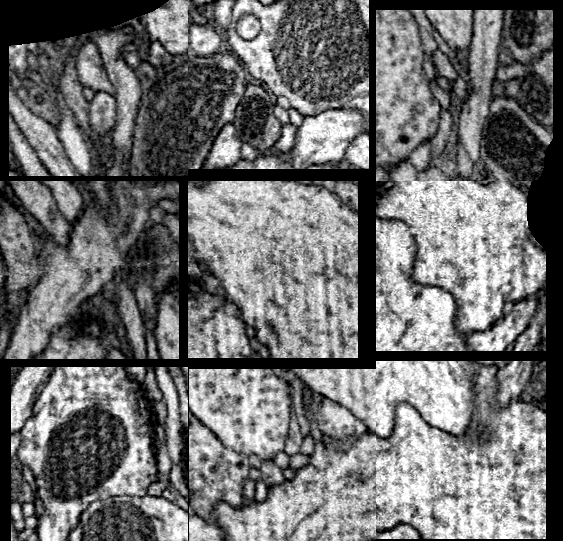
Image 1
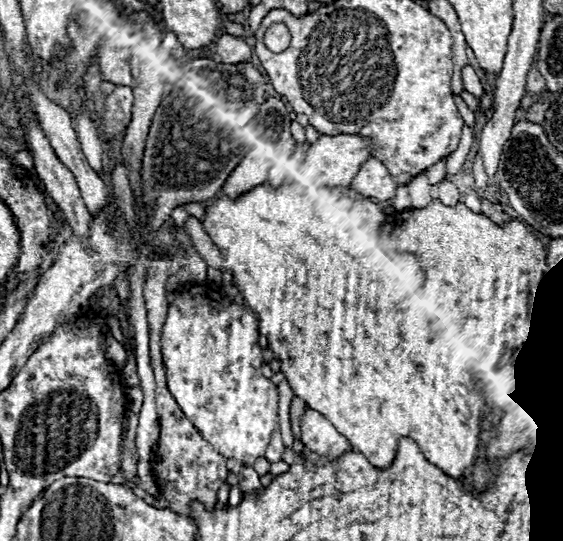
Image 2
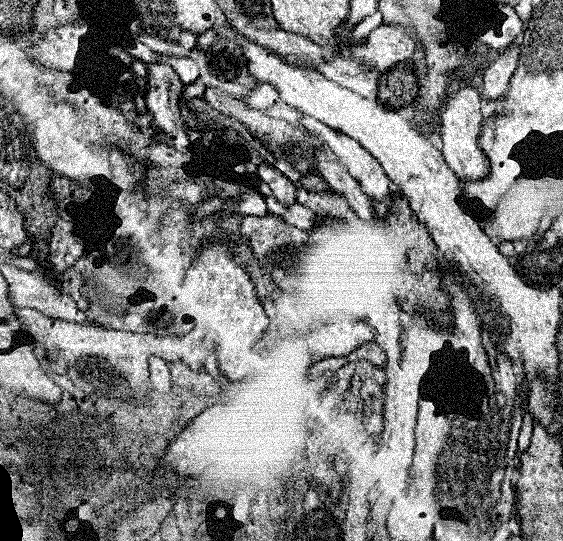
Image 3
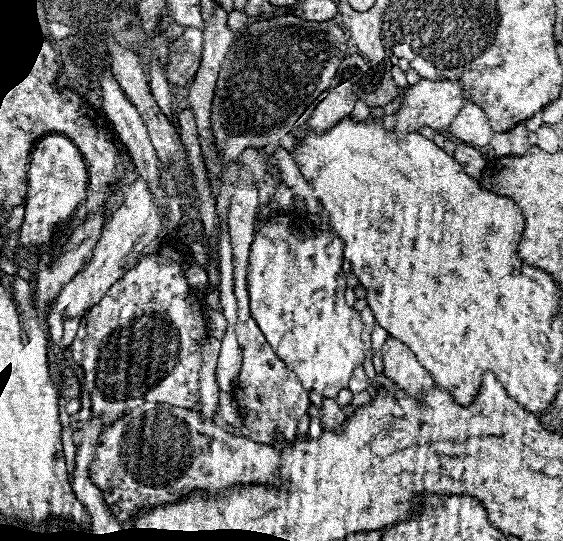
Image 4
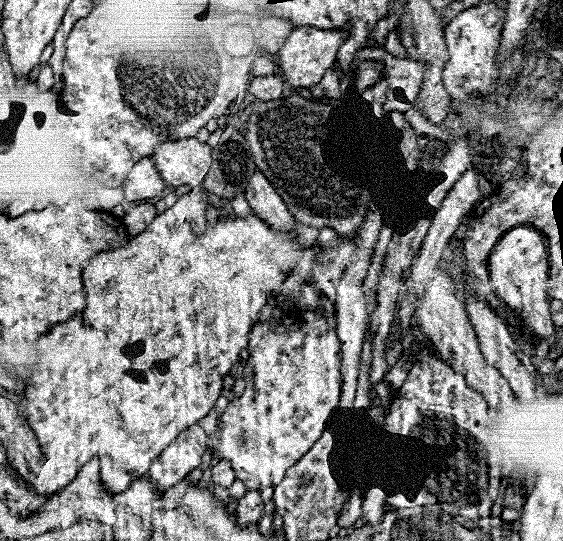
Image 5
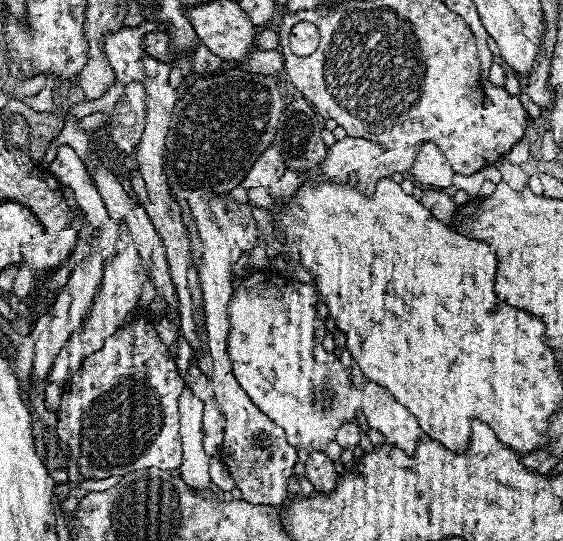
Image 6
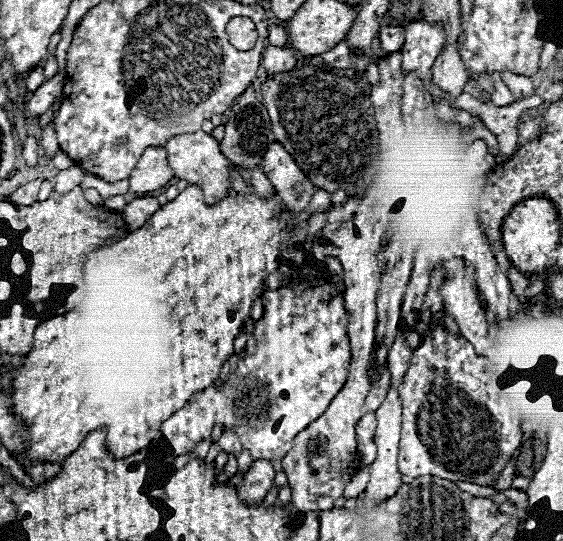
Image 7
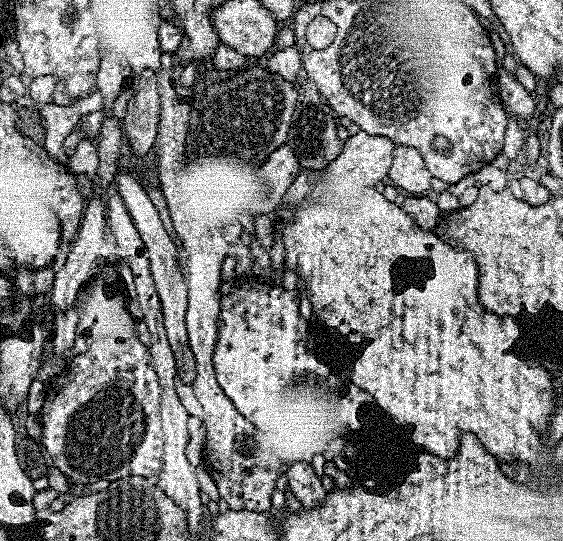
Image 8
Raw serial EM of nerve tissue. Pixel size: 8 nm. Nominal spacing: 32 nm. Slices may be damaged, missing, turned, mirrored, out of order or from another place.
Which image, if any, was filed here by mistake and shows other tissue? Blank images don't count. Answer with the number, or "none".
3

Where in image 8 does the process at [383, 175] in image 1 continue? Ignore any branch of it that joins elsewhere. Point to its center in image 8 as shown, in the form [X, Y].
[408, 171]

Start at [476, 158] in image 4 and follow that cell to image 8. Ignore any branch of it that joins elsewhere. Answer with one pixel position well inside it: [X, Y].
[425, 212]

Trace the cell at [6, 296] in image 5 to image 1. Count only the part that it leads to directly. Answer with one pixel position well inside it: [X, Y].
[473, 239]

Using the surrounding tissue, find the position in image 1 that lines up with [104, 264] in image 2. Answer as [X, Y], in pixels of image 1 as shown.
[90, 273]

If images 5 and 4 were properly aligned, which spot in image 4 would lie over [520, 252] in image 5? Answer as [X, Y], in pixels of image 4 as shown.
[57, 160]

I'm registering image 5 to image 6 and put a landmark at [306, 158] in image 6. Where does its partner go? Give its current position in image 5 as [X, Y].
[225, 187]

